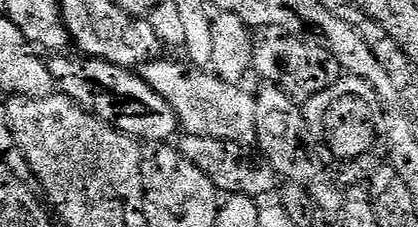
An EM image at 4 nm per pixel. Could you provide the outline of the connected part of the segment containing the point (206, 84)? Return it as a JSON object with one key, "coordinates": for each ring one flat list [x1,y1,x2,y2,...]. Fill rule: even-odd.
{"coordinates":[[156,58,142,65,141,75,179,115,179,127,188,136,217,138,248,146,257,138,257,100,238,83,223,81,214,71,183,60]]}

